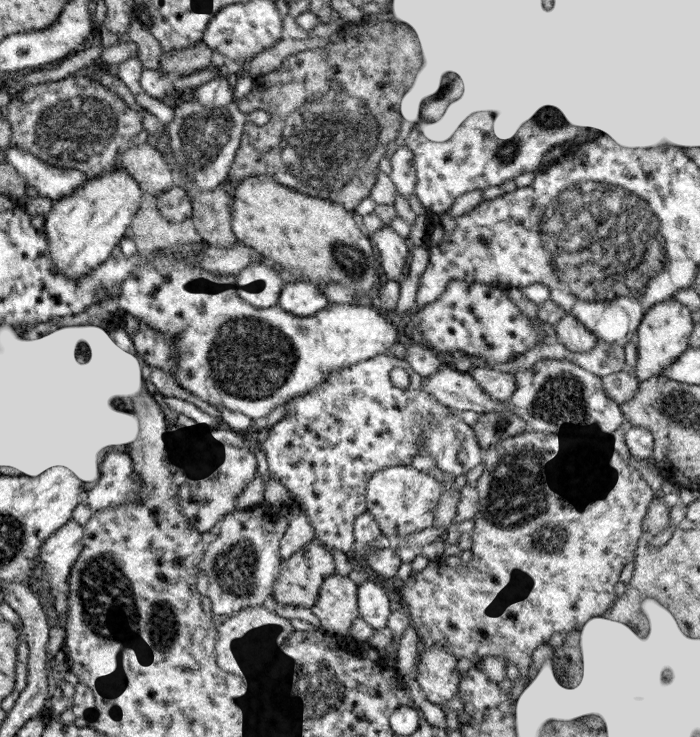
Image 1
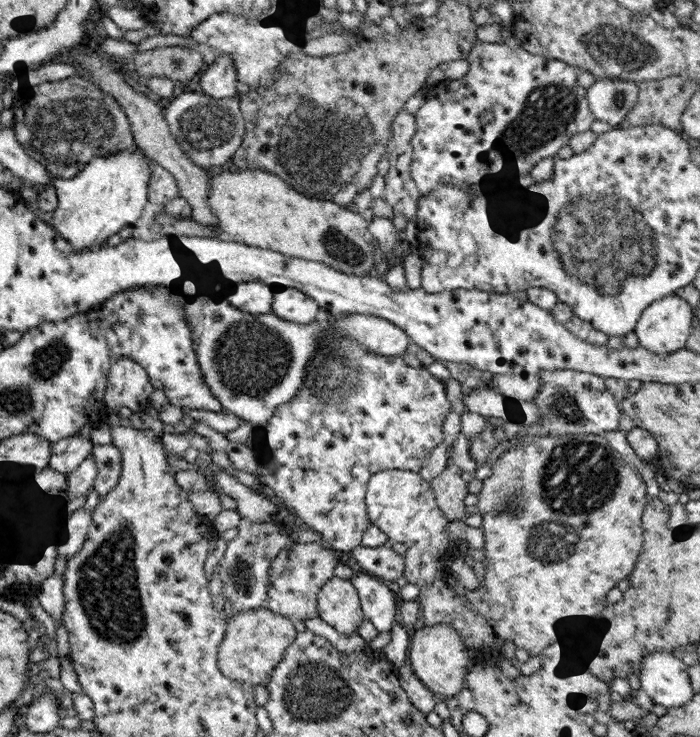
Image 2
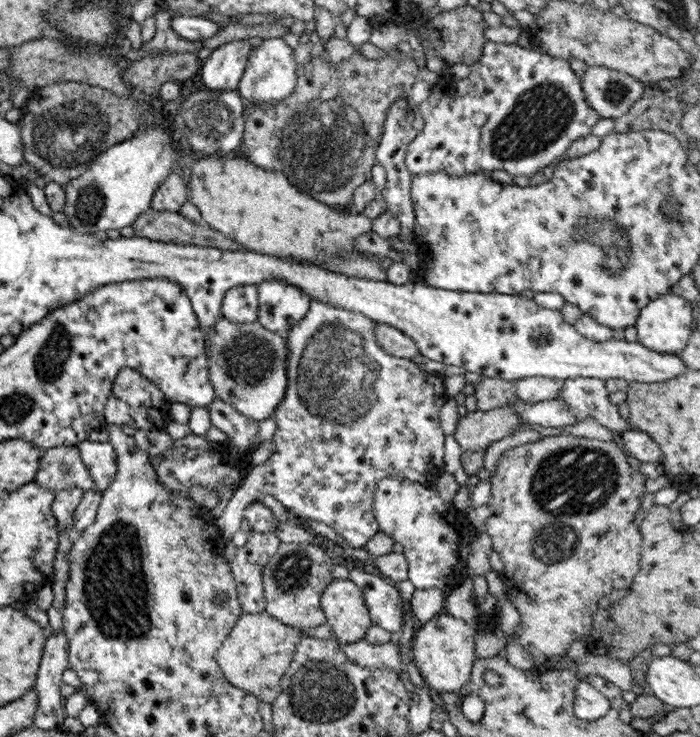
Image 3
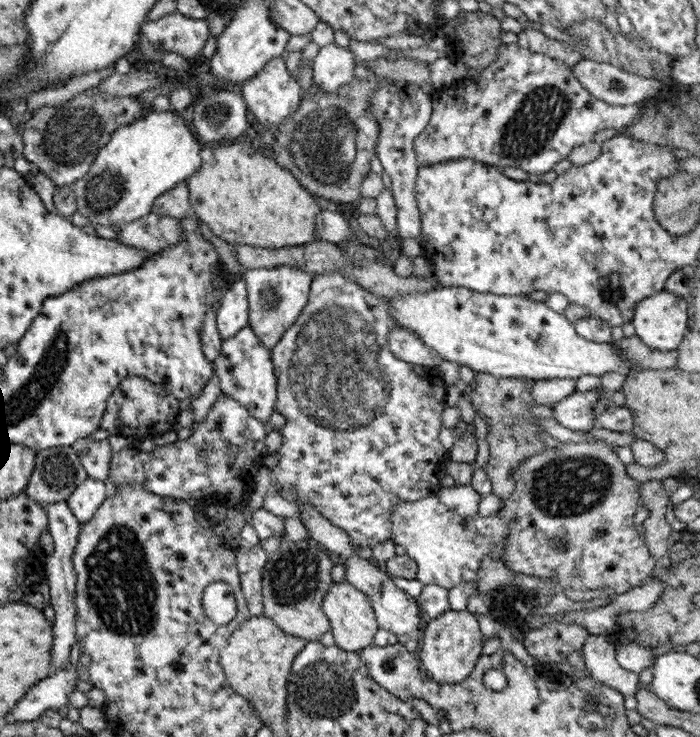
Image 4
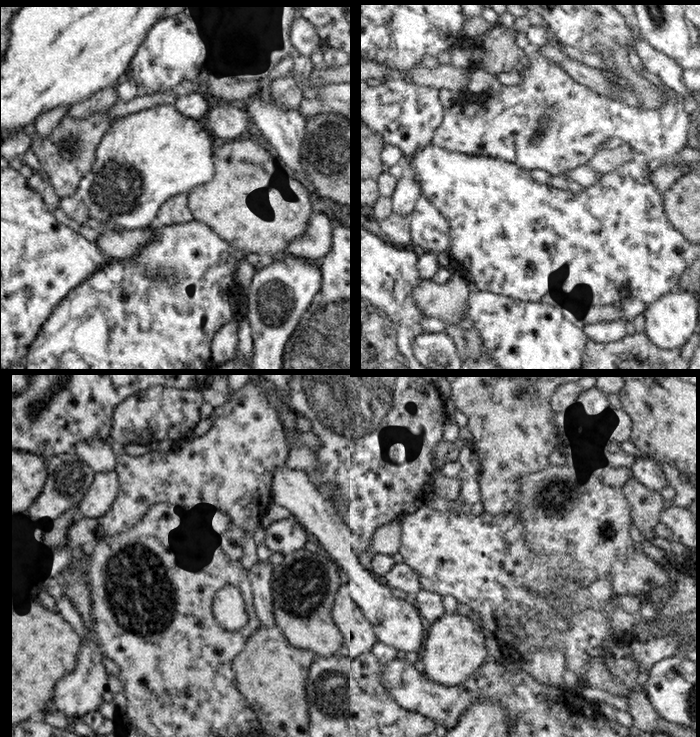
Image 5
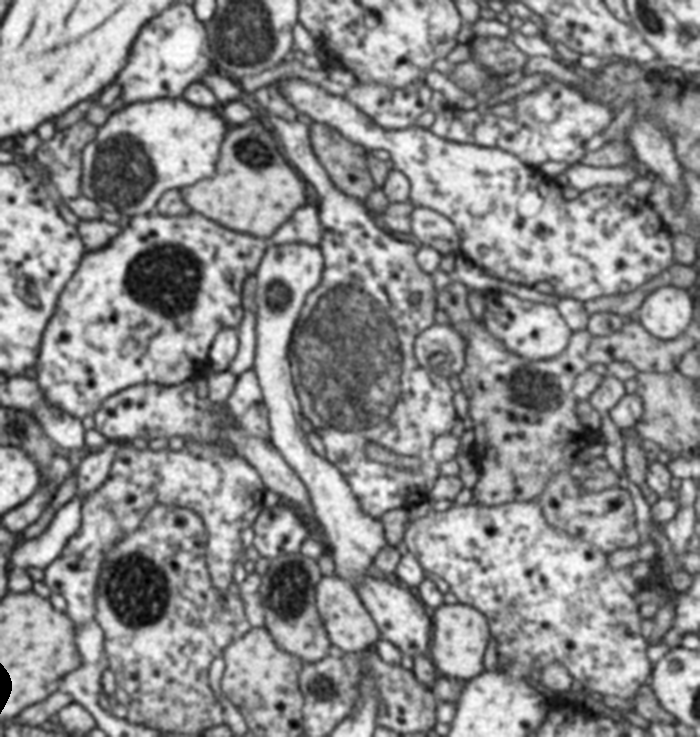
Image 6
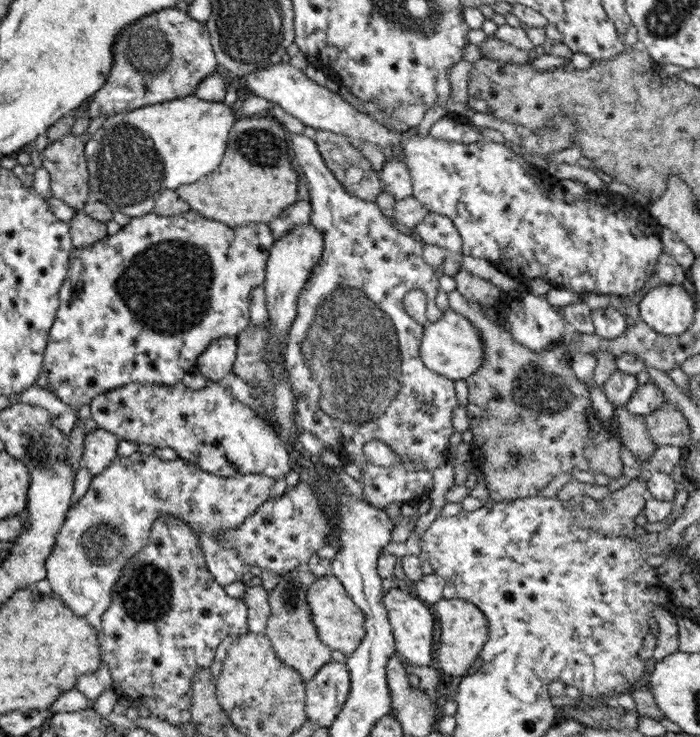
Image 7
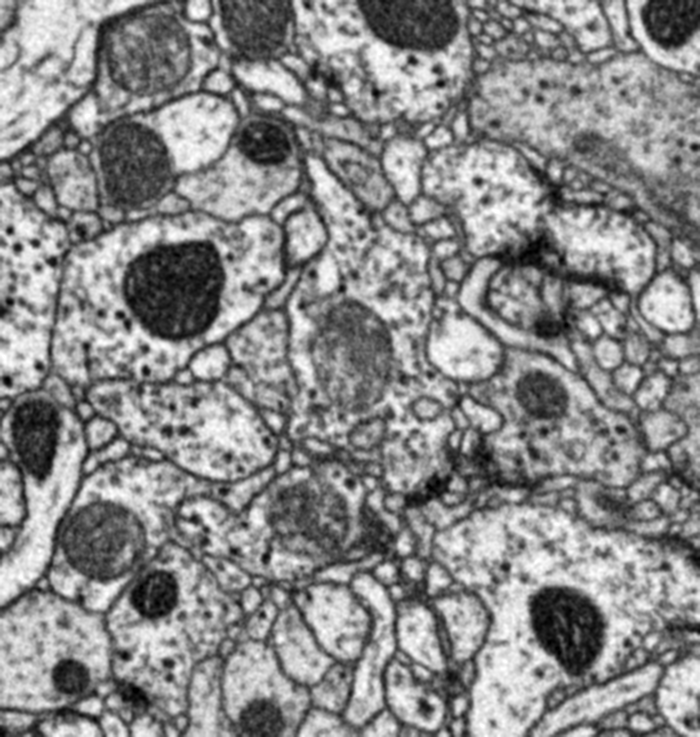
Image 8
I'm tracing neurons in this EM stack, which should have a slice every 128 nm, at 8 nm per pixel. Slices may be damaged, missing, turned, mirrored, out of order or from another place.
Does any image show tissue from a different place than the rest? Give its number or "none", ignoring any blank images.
none

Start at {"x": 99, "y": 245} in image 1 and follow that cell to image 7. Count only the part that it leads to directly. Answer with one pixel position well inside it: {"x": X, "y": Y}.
{"x": 136, "y": 155}

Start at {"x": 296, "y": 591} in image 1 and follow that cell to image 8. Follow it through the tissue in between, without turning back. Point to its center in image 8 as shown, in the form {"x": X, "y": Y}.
{"x": 302, "y": 660}

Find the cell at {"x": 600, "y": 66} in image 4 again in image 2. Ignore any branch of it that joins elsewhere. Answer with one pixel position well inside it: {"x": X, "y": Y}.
{"x": 610, "y": 101}

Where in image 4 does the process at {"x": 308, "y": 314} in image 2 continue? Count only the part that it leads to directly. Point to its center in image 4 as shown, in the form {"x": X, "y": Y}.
{"x": 277, "y": 296}

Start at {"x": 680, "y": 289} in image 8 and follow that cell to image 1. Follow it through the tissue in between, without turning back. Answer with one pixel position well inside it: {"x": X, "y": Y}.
{"x": 663, "y": 335}

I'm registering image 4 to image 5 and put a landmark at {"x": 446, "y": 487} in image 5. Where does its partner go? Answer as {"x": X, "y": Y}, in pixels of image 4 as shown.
{"x": 451, "y": 479}

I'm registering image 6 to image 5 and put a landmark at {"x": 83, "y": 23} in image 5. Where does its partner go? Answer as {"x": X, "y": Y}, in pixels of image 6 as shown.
{"x": 82, "y": 16}

